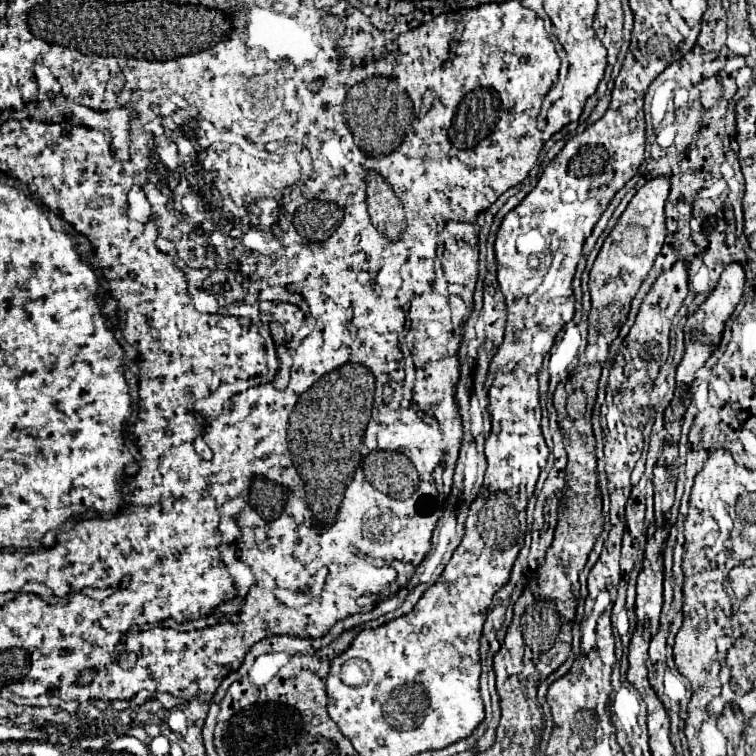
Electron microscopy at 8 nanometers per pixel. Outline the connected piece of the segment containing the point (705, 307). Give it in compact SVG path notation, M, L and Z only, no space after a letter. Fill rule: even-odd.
M730 262L724 268L716 288L708 294L708 298L700 304L700 308L694 314L688 316L688 322L684 326L686 352L682 356L682 360L684 360L684 386L692 384L696 370L702 368L704 362L710 358L710 354L716 350L716 346L720 342L720 336L722 336L722 330L724 330L724 324L730 318L730 314L734 312L740 298L742 298L742 286L744 286L744 268L742 268L740 262Z

